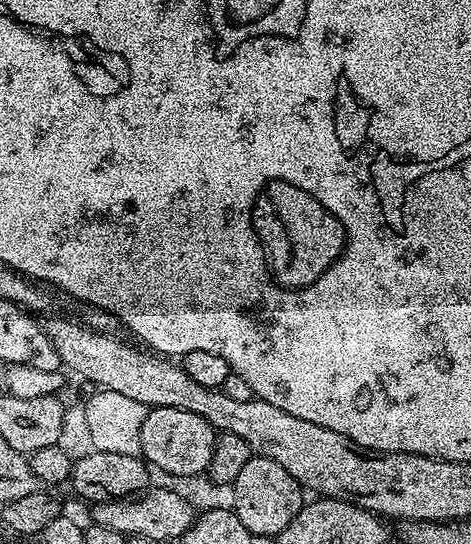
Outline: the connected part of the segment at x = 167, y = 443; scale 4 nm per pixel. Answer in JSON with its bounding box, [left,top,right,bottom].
[139,407,215,477]

